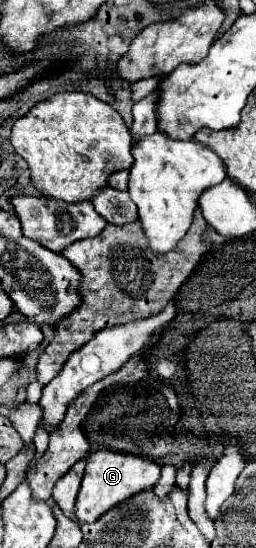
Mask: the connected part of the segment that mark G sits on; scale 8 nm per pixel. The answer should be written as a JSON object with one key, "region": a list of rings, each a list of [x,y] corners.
{"region":[[[97,450],[91,452],[87,458],[83,482],[75,500],[75,520],[79,524],[85,522],[95,522],[103,512],[113,508],[115,504],[127,500],[129,496],[153,488],[159,480],[161,466],[153,460],[133,456],[133,454],[121,454],[121,452],[111,452],[111,450]]]}

